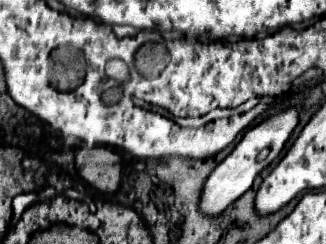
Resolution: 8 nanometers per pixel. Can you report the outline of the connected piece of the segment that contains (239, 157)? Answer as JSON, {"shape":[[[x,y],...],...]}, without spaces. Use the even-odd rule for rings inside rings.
{"shape":[[[290,108],[282,114],[276,114],[264,122],[260,122],[258,126],[250,128],[242,140],[236,144],[236,148],[212,170],[212,174],[208,176],[208,180],[204,182],[204,190],[200,192],[200,204],[198,210],[204,216],[216,218],[220,216],[230,204],[234,204],[244,192],[248,192],[252,188],[254,178],[282,152],[286,140],[290,138],[292,130],[298,124],[298,110]]]}

